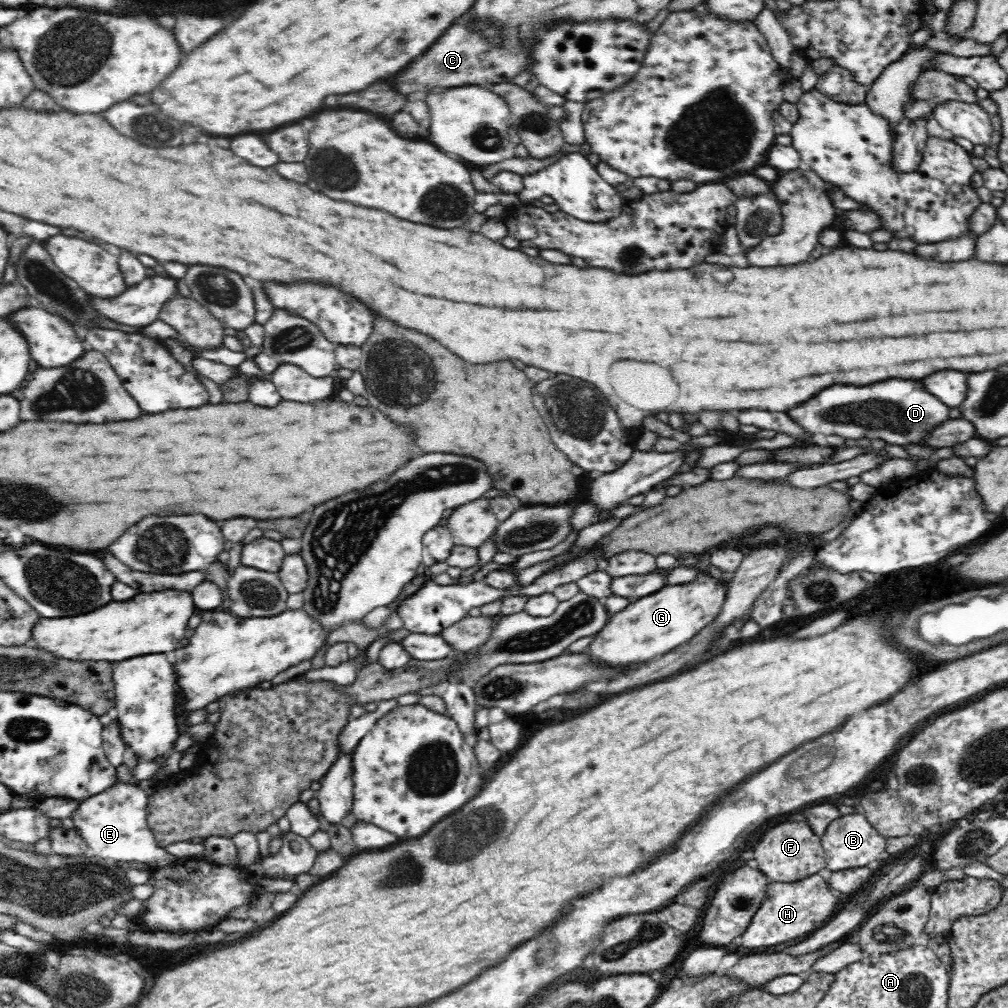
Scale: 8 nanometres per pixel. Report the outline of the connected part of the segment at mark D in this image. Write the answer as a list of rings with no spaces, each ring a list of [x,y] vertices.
[[[884,380],[878,384],[870,384],[870,386],[834,386],[828,388],[826,392],[822,392],[822,396],[810,400],[810,404],[804,404],[802,408],[794,408],[792,412],[788,412],[791,419],[802,426],[805,431],[812,434],[822,433],[825,435],[836,434],[844,439],[858,440],[861,438],[881,439],[886,444],[900,445],[917,444],[920,439],[923,439],[930,430],[938,424],[942,424],[948,419],[949,409],[946,405],[942,405],[936,397],[932,397],[926,392],[922,392],[922,388],[918,388],[918,382],[912,380]]]

